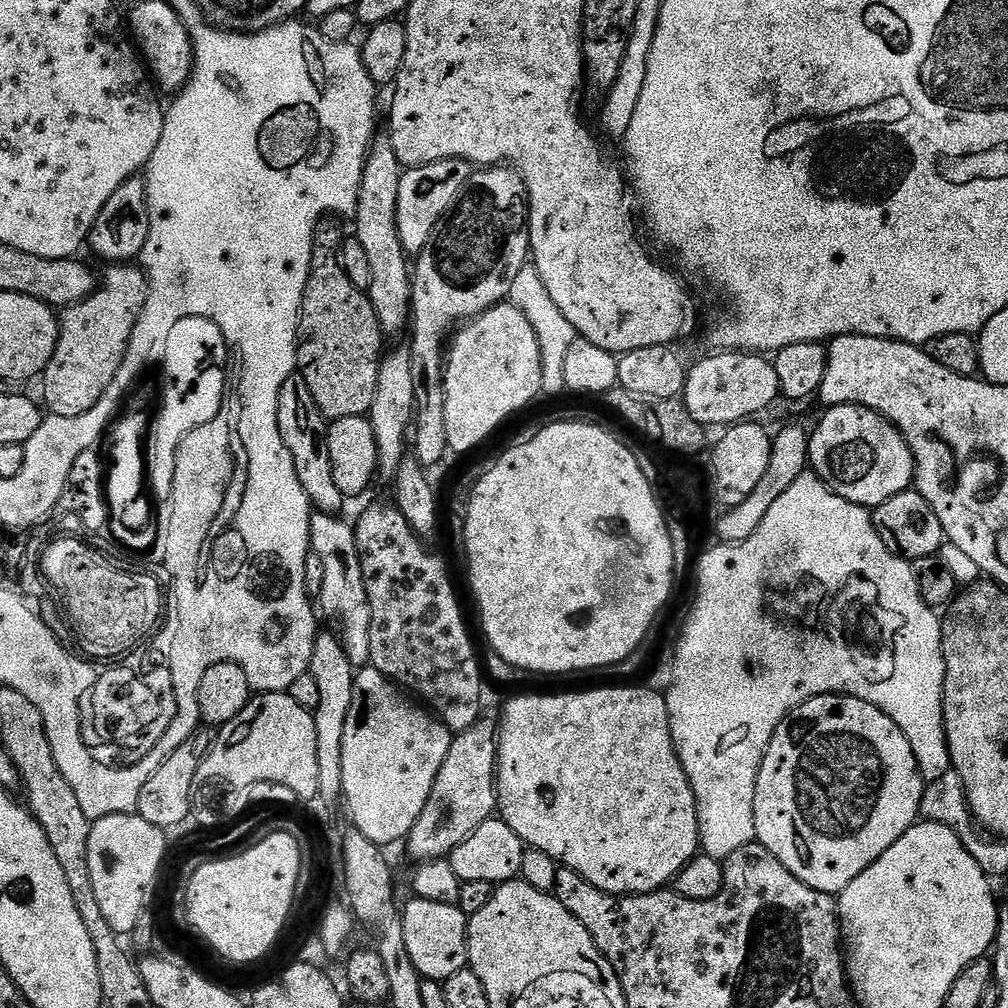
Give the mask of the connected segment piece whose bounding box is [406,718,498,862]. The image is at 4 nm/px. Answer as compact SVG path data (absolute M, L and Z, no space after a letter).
M481 718L476 724L464 732L457 732L452 737L452 745L446 754L446 762L442 762L442 770L438 770L438 778L434 778L434 786L430 790L430 798L426 806L422 806L422 814L418 814L418 822L406 837L408 852L413 861L442 860L451 857L452 851L482 822L493 819L497 815L496 802L496 742L498 728L487 718Z

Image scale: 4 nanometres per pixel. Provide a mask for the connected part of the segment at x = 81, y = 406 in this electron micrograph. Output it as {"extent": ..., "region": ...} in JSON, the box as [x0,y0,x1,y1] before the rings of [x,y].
{"extent":[42,263,148,418],"region":[[[127,263],[105,269],[96,291],[82,302],[63,309],[58,316],[60,337],[42,373],[43,407],[58,418],[78,418],[78,414],[86,414],[106,394],[110,382],[114,382],[114,374],[122,366],[132,331],[146,306],[148,277],[143,267]]]}

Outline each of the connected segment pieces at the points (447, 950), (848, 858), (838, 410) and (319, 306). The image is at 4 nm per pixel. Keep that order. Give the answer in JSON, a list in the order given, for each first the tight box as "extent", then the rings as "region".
[{"extent":[400,898,469,982],"region":[[[415,898],[409,901],[408,905],[403,905],[400,917],[406,950],[410,954],[410,962],[414,962],[414,970],[418,970],[423,979],[442,982],[468,967],[469,916],[462,914],[457,904]]]},{"extent":[754,696,925,894],"region":[[[815,696],[805,704],[800,704],[780,723],[770,746],[764,752],[754,790],[756,840],[766,846],[766,850],[770,850],[770,854],[774,854],[774,858],[778,858],[778,862],[782,862],[782,866],[786,866],[786,870],[794,874],[794,878],[806,882],[806,886],[819,892],[839,894],[846,890],[846,886],[850,886],[850,882],[854,882],[854,878],[858,878],[858,874],[862,874],[874,861],[882,858],[882,854],[886,854],[886,850],[890,850],[890,846],[894,846],[894,842],[898,842],[898,838],[902,838],[902,834],[906,834],[906,830],[910,830],[921,819],[920,803],[925,783],[906,734],[902,734],[902,730],[898,730],[896,723],[882,714],[882,710],[853,696]]]},{"extent":[808,404,916,510],"region":[[[833,404],[811,429],[808,462],[833,492],[863,508],[874,510],[882,502],[909,491],[916,479],[914,454],[906,438],[881,412],[857,404]]]},{"extent":[296,218,386,422],"region":[[[328,218],[320,221],[319,231],[312,243],[312,265],[302,298],[300,325],[296,335],[298,375],[306,378],[306,386],[310,386],[310,394],[314,394],[314,402],[318,402],[318,410],[328,422],[368,415],[374,406],[374,390],[378,386],[378,370],[386,343],[386,337],[380,330],[378,314],[374,314],[374,306],[368,300],[367,291],[350,282],[340,261],[340,246],[346,239],[345,233],[332,228],[331,223],[333,221]]]}]

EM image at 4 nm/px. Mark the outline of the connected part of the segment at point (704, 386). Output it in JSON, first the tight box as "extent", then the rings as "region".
{"extent":[682,350,781,426],"region":[[[720,350],[716,356],[704,356],[696,365],[687,369],[682,399],[686,410],[695,420],[705,426],[724,424],[731,426],[756,418],[775,400],[781,399],[778,386],[778,370],[767,355],[755,352]]]}

